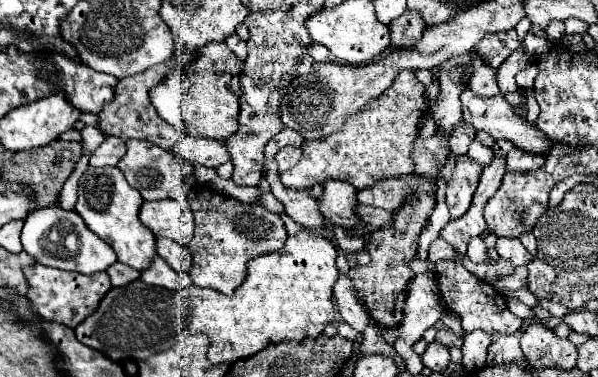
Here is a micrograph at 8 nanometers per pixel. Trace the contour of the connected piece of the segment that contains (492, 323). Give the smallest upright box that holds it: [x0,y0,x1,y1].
[436,261,524,335]

